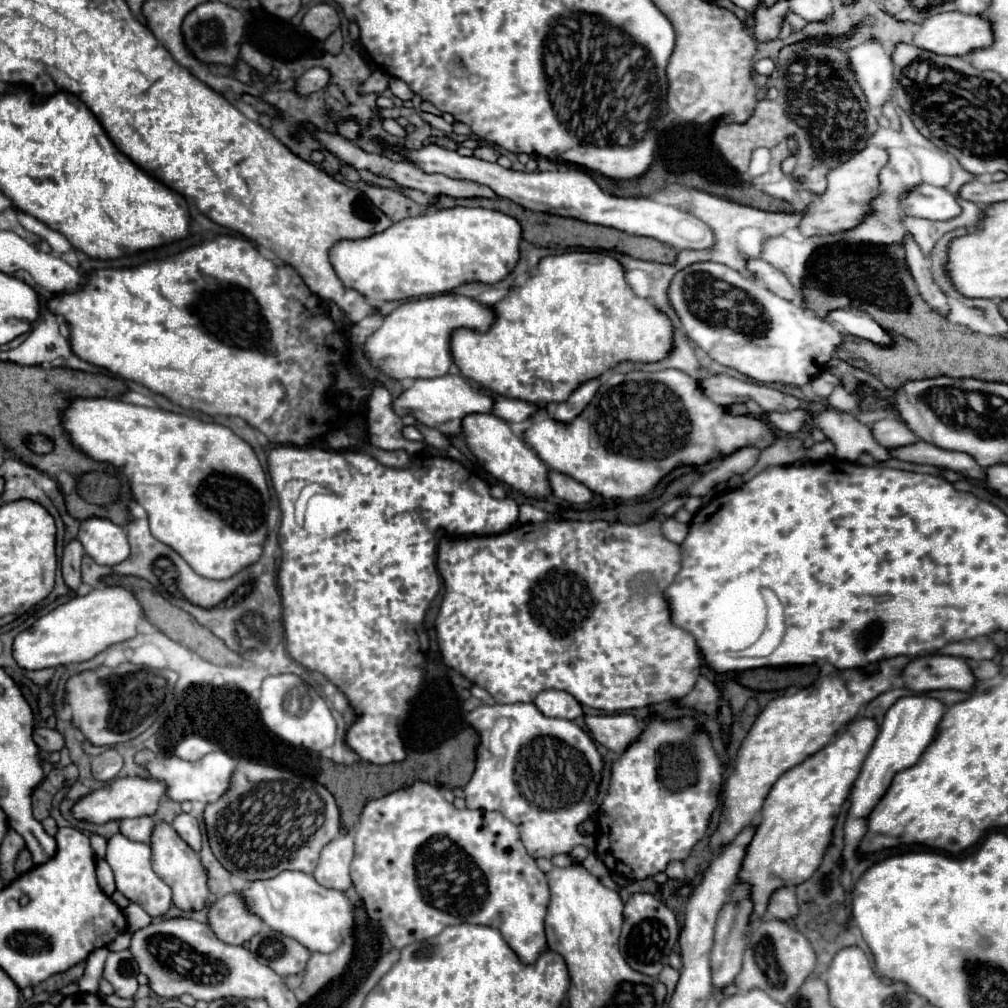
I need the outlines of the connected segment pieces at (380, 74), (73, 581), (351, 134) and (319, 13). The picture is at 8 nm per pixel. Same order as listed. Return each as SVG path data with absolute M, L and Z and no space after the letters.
M376 69L376 71L364 81L364 87L362 87L364 95L366 95L366 93L382 93L384 89L388 89L388 75L386 75L384 71L380 71L380 69Z
M72 539L70 543L64 545L60 569L62 569L64 581L66 581L66 585L70 589L78 589L78 585L82 581L80 579L80 561L82 561L82 555L84 555L84 549L82 549L78 539Z
M354 117L342 119L338 125L338 135L342 135L344 139L350 139L350 141L356 141L360 137L360 123Z
M318 3L306 11L302 25L312 37L316 37L318 41L324 41L340 25L340 19L334 7L326 3Z

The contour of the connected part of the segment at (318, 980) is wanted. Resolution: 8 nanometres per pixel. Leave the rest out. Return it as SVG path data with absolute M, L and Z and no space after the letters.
M352 939L344 941L336 951L328 955L312 953L306 963L306 971L286 977L284 983L286 987L290 987L290 991L294 991L300 1003L306 1003L326 983L330 983L334 977L338 977L346 969L350 957L352 957Z

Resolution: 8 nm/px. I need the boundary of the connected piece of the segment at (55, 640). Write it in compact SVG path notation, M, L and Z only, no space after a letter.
M100 587L84 597L72 597L68 603L38 617L30 629L14 637L12 657L22 669L28 671L82 663L114 643L132 639L136 635L136 623L142 619L142 607L128 589Z

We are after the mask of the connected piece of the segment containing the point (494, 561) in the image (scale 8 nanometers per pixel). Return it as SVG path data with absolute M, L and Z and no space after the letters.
M648 519L638 525L628 523L608 523L608 521L544 521L518 525L512 531L492 535L492 537L470 537L470 539L442 539L438 549L438 571L444 579L444 599L436 617L436 641L444 659L444 665L464 675L468 681L486 689L496 703L520 703L534 701L540 691L560 689L576 697L578 703L602 709L606 713L616 713L634 707L646 707L652 703L662 703L668 699L682 699L692 691L700 675L700 653L692 635L674 627L670 621L670 611L664 601L664 589L672 583L680 571L680 547L660 533L660 521Z

